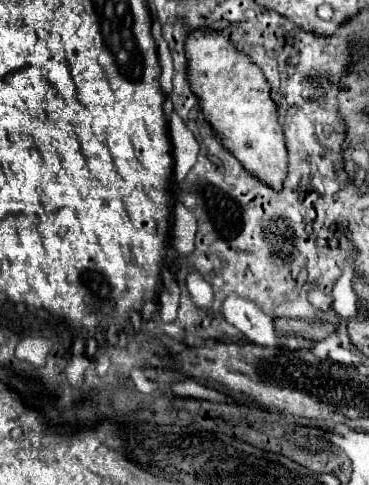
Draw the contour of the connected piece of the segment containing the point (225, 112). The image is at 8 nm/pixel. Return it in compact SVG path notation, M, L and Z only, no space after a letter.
M191 32L187 36L185 52L191 90L223 148L227 148L253 178L281 192L287 172L287 146L279 126L277 106L263 72L249 56L245 56L245 52L237 50L237 46L219 32Z

